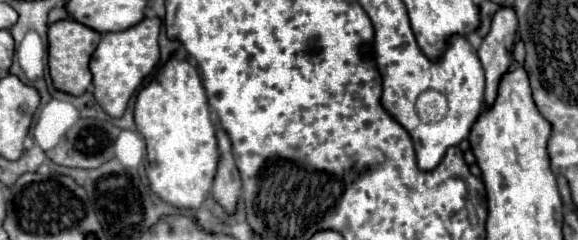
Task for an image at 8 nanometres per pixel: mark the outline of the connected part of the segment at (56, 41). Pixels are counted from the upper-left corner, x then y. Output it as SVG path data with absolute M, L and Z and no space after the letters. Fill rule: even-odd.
M60 20L60 22L54 22L50 28L48 28L48 54L50 54L50 60L48 60L48 68L50 68L50 76L52 76L52 82L54 82L54 88L60 90L60 92L66 92L66 94L72 94L72 96L80 96L86 92L86 88L90 86L92 82L92 74L88 70L88 60L92 56L92 52L96 50L100 42L100 34L76 20Z

